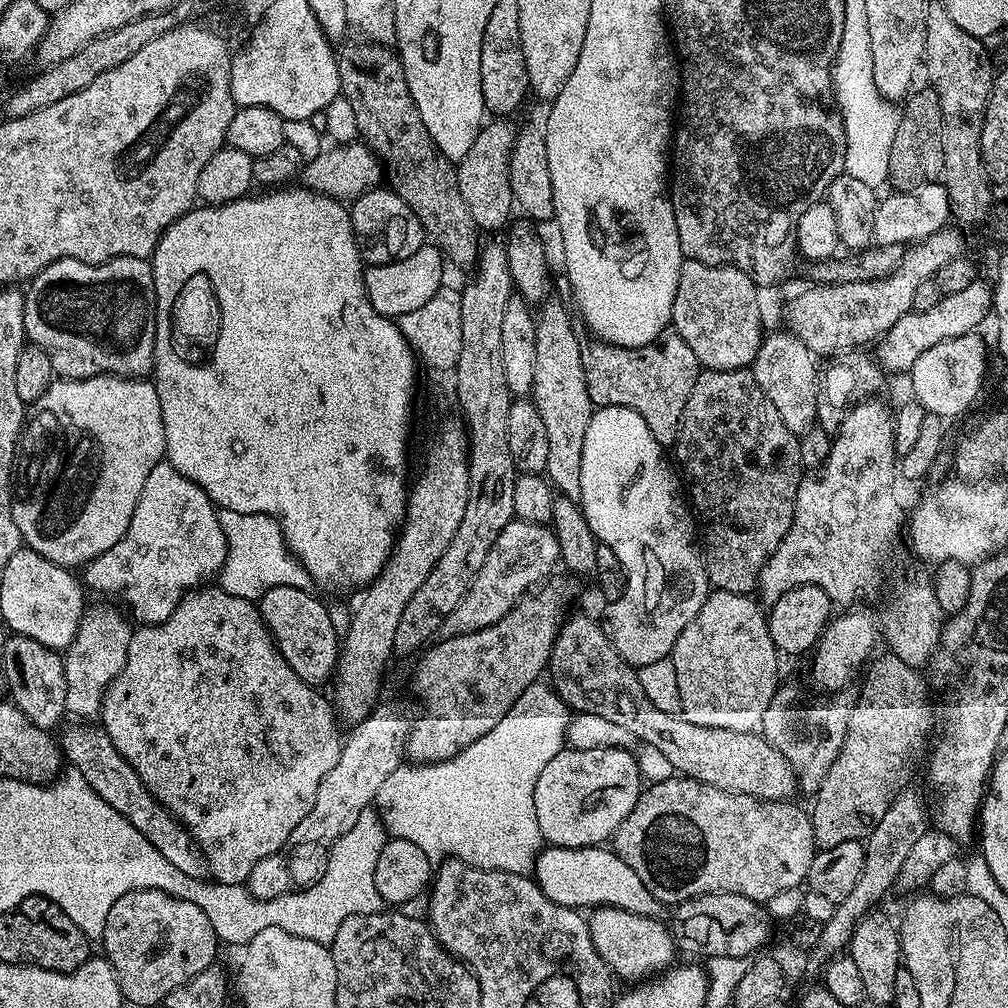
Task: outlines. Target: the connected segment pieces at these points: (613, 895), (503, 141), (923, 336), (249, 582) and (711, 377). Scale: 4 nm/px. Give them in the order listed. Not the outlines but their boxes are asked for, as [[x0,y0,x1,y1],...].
[[534,846,666,917],[456,118,517,230],[874,278,993,373],[218,508,314,602],[674,368,802,593]]

